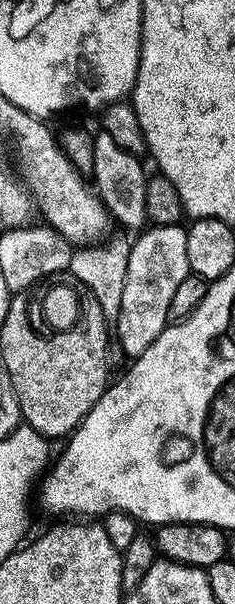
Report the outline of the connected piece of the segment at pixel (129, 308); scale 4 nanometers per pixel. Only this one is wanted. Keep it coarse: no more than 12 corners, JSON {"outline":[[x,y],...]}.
{"outline":[[183,223],[131,241],[114,340],[135,358],[190,273]]}

